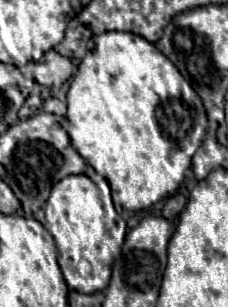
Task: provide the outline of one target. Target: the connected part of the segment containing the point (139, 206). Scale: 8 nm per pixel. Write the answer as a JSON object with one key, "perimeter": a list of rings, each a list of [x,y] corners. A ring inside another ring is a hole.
{"perimeter":[[[106,31],[88,41],[88,53],[68,89],[68,121],[74,149],[110,183],[114,207],[120,205],[128,211],[142,211],[172,197],[208,131],[202,99],[174,63],[144,37],[120,31]]]}

